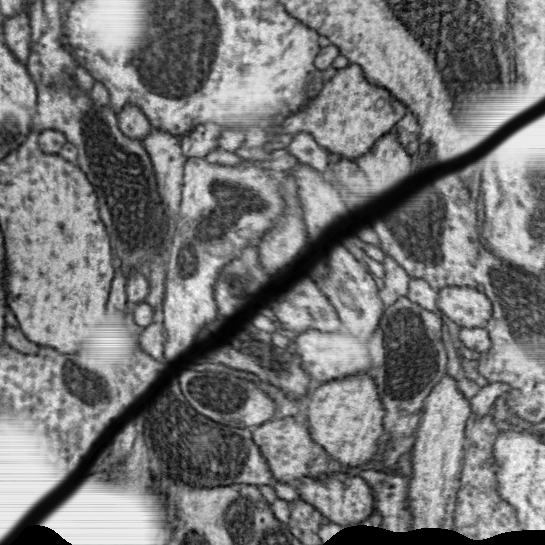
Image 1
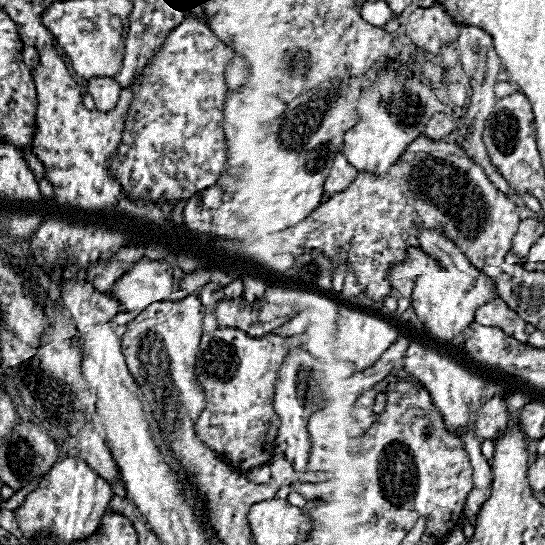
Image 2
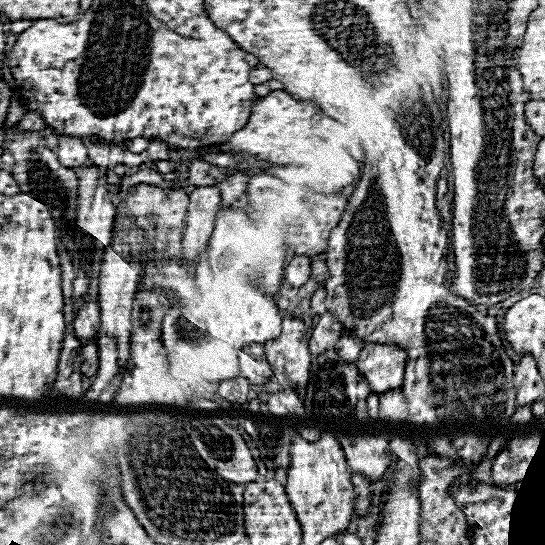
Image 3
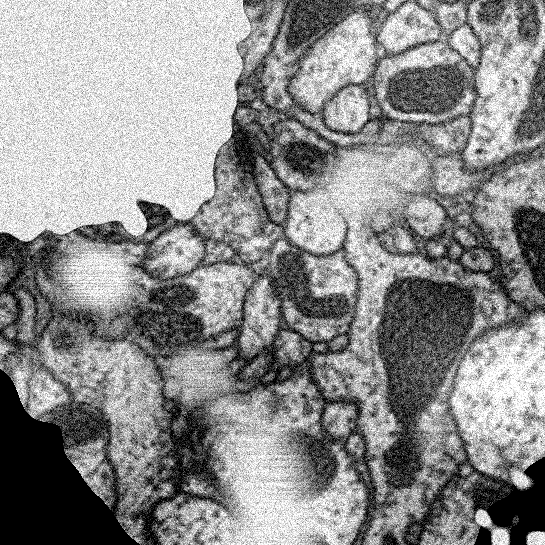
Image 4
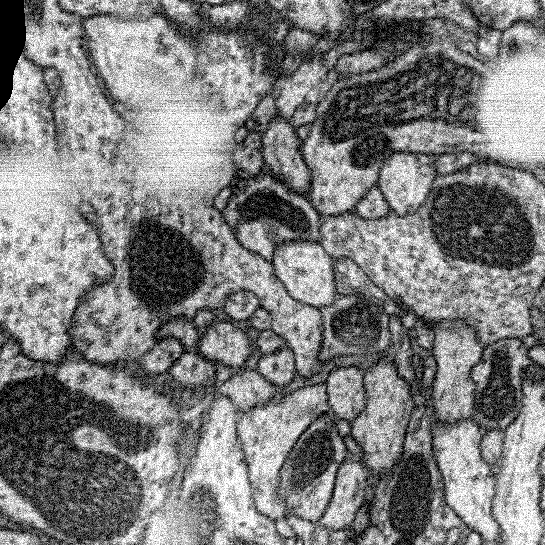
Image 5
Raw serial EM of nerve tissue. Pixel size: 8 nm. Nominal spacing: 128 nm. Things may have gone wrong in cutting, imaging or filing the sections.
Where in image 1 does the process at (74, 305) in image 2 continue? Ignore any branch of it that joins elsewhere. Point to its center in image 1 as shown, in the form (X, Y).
(138, 288)

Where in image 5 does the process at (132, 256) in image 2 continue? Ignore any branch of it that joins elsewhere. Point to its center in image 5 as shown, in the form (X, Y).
(185, 330)

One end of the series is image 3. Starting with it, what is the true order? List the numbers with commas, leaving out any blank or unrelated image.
3, 1, 4, 5, 2

